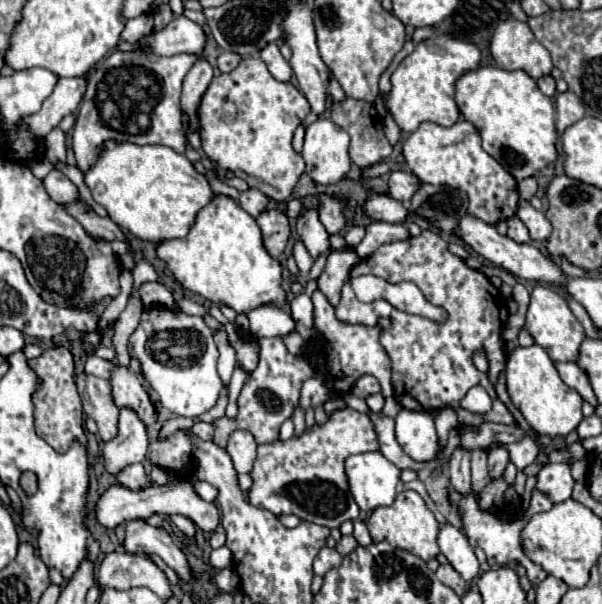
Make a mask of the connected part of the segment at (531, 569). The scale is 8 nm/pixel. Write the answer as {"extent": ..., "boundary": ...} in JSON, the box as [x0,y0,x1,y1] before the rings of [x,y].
{"extent":[450,490,554,584],"boundary":[[[450,490],[450,502],[456,504],[458,510],[464,514],[464,520],[466,520],[466,536],[468,536],[468,540],[470,540],[472,546],[480,546],[480,548],[486,552],[490,566],[492,566],[492,564],[518,562],[520,566],[524,566],[526,576],[530,578],[532,584],[540,584],[540,582],[546,578],[546,572],[544,572],[542,568],[538,568],[538,564],[534,564],[534,562],[524,554],[524,550],[522,550],[522,546],[520,546],[520,532],[522,532],[526,520],[528,520],[534,512],[546,512],[546,510],[550,510],[550,508],[554,506],[550,500],[546,500],[546,496],[542,496],[542,492],[534,490],[530,508],[528,508],[528,512],[524,514],[524,518],[518,520],[518,522],[512,520],[510,524],[500,524],[498,516],[496,516],[494,512],[480,512],[480,508],[478,508],[478,504],[476,504],[476,496],[474,496],[472,492],[470,492],[468,496],[458,496],[458,492]]]}

